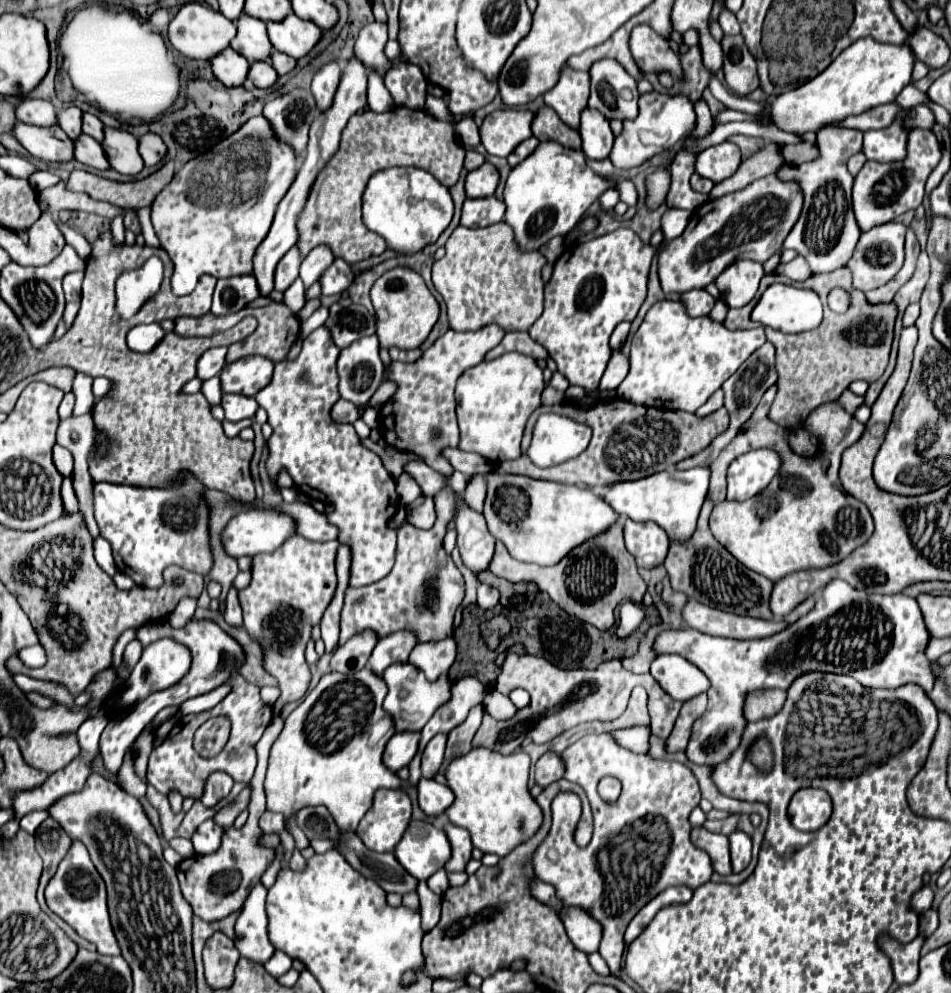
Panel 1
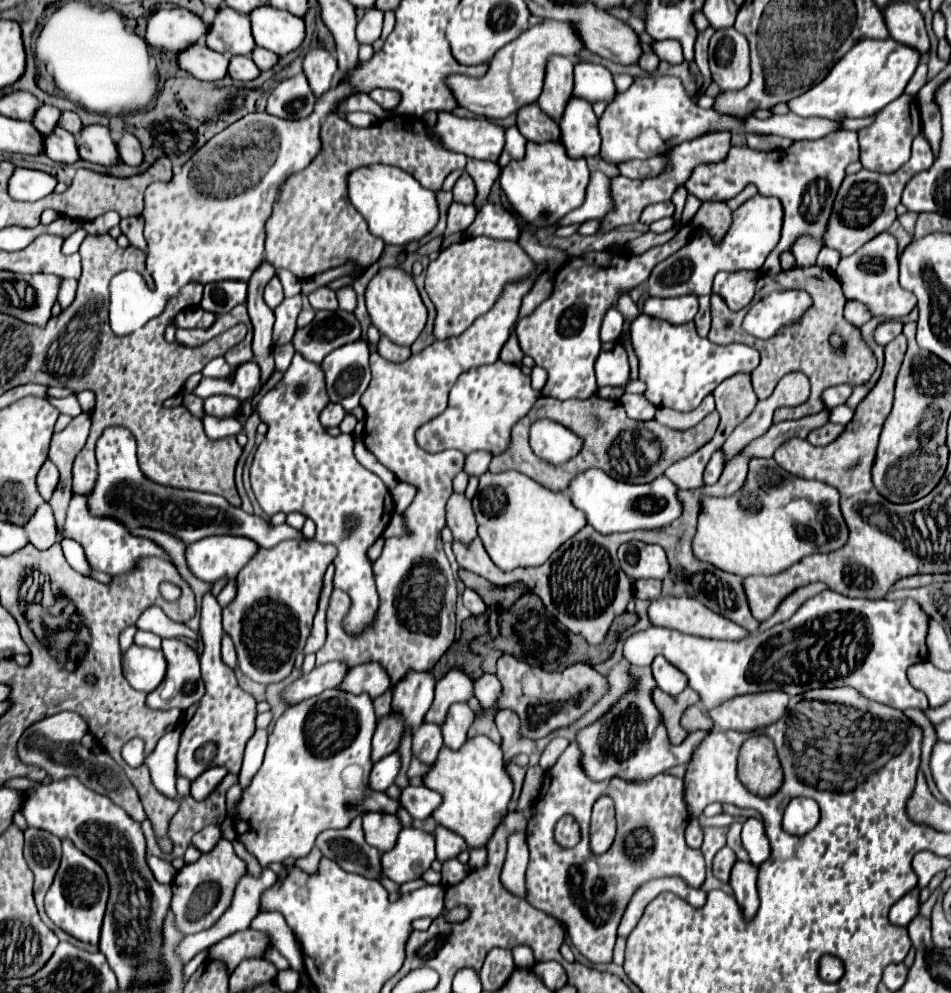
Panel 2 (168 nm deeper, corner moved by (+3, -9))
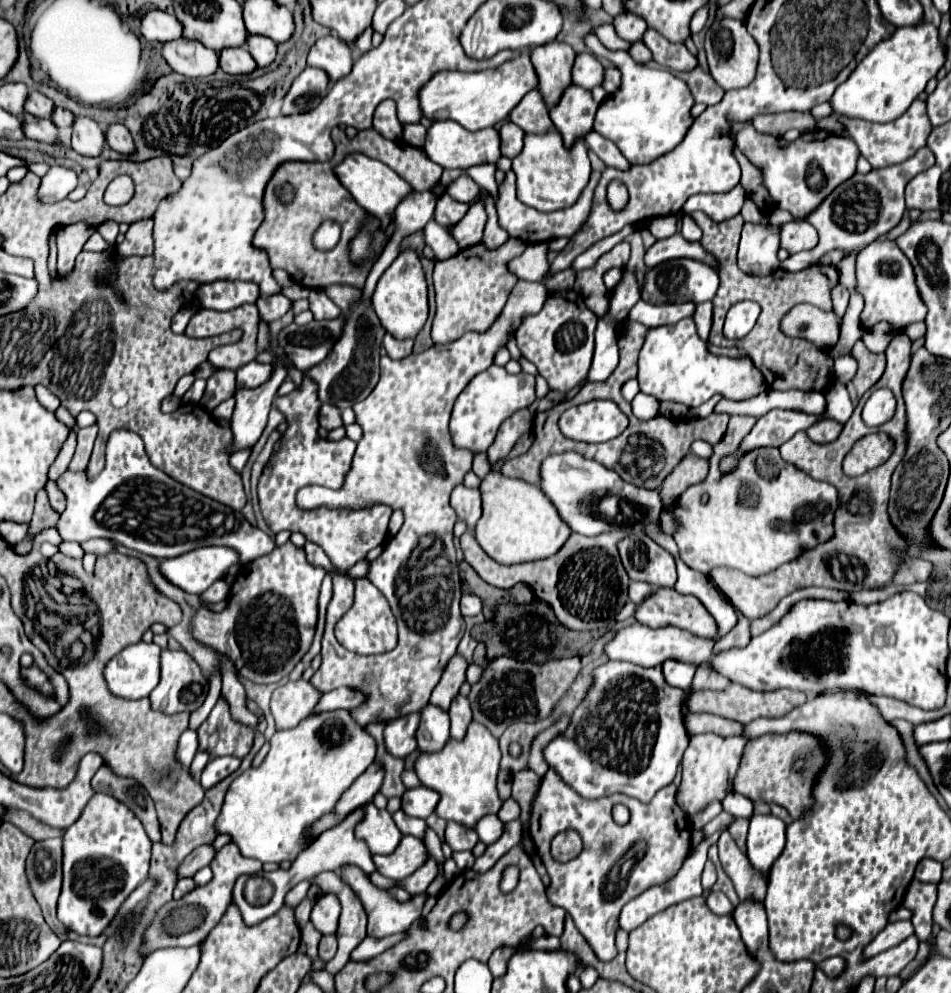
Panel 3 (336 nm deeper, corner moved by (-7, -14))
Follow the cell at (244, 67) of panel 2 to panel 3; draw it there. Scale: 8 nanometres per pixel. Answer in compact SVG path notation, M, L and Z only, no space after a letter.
M226 48L220 52L220 70L226 74L252 74L256 68L246 48Z

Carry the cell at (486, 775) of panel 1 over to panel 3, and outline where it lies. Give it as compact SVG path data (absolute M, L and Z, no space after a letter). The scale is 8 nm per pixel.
M472 722L464 740L448 740L446 748L436 754L420 754L416 762L416 774L426 788L432 788L440 794L440 802L436 814L444 820L452 820L466 828L474 830L474 824L482 820L482 816L498 814L504 800L498 794L496 780L500 772L500 746L498 740L486 732L486 728L478 722Z

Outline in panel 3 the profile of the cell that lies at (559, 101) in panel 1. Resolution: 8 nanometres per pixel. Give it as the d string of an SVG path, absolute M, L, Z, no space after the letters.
M550 42L550 44L538 46L532 50L532 64L534 64L538 80L540 80L540 92L544 88L544 102L548 108L554 108L554 104L558 104L562 92L572 84L574 56L576 56L576 52L568 44L562 44L562 42Z

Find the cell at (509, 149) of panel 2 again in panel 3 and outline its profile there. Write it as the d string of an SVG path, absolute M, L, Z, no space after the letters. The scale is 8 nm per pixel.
M506 120L504 126L500 128L500 138L502 138L502 156L512 160L514 156L518 156L518 152L522 152L524 132L516 124L512 124L510 120Z

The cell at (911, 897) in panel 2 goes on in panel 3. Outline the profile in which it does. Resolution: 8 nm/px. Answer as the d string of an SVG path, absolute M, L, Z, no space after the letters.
M898 920L898 922L892 922L886 926L886 930L882 930L874 942L870 942L870 946L866 946L864 950L864 956L870 958L878 952L884 952L896 944L900 944L902 940L906 940L908 936L912 934L912 922L910 920Z

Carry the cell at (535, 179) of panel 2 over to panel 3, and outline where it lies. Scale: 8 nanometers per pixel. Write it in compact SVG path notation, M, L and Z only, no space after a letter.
M550 130L544 136L526 134L524 150L512 160L512 170L518 184L518 200L540 212L556 212L576 204L578 196L590 180L590 160L584 140L578 140L572 150L562 144L558 130Z

